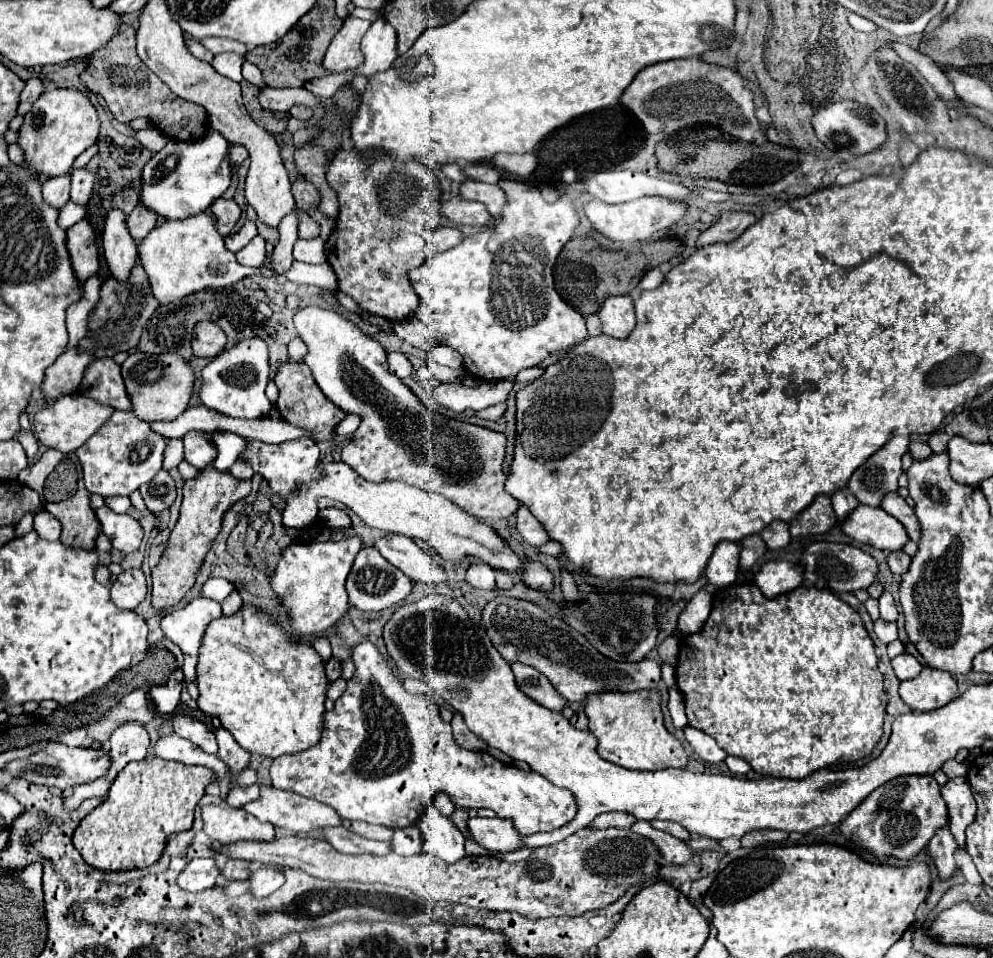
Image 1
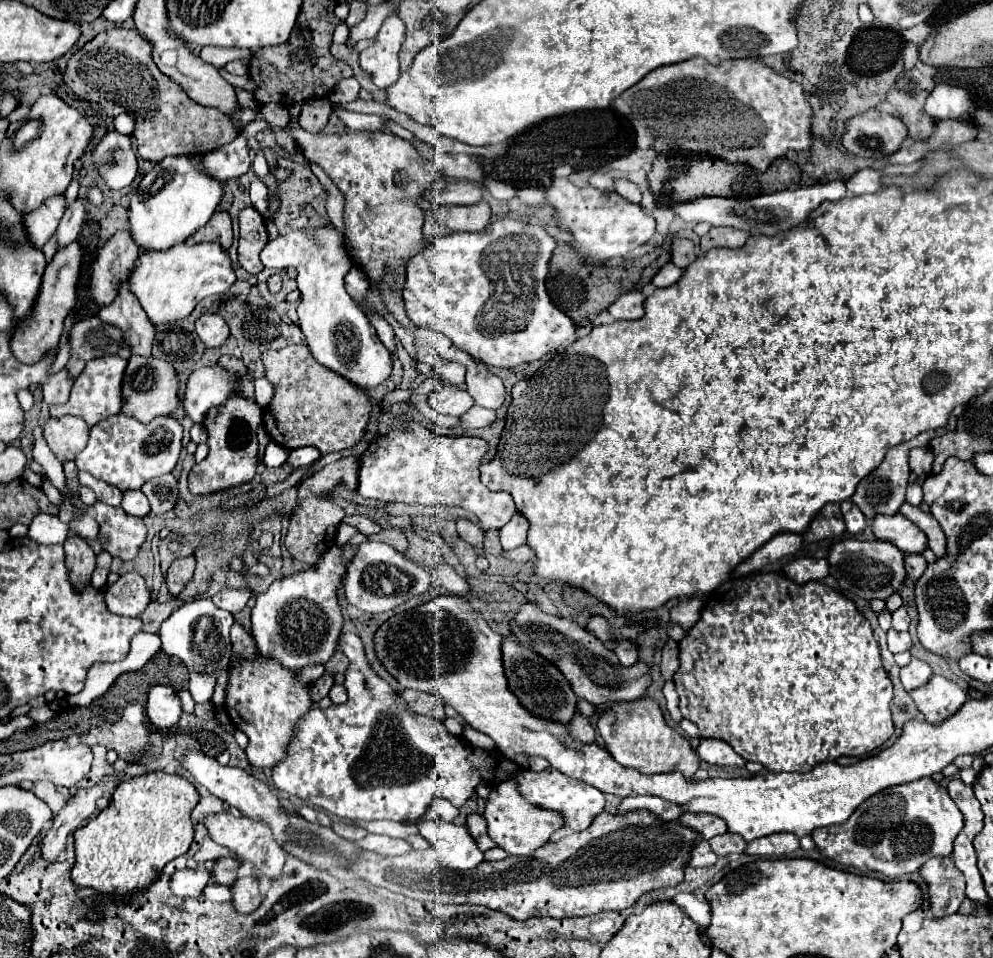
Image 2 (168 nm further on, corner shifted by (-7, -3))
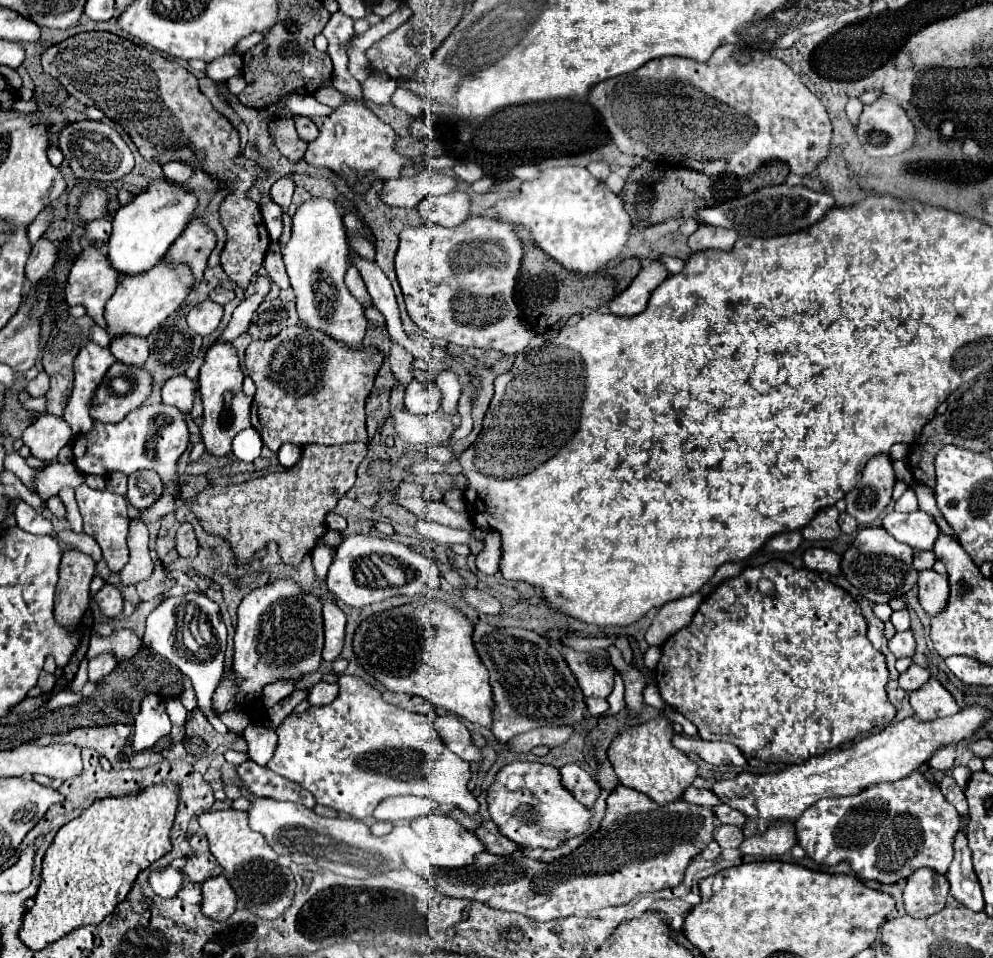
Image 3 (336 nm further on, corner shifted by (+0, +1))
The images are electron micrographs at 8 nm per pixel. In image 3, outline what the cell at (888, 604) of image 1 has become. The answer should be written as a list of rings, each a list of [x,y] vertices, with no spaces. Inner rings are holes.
[[[898,610],[898,612],[894,612],[892,618],[890,618],[890,622],[894,624],[896,632],[908,630],[908,628],[910,628],[910,614],[908,614],[908,610]]]

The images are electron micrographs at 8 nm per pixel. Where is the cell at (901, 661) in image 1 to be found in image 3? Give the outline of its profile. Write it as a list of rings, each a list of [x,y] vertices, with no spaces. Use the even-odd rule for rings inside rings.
[[[912,664],[904,674],[900,674],[900,686],[906,692],[916,692],[920,686],[924,686],[928,682],[928,678],[930,678],[928,670]]]

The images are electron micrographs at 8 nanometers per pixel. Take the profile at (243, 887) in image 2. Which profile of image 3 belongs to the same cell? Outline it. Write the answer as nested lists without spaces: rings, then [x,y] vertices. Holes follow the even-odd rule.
[[[220,874],[216,878],[208,878],[202,884],[202,900],[200,910],[210,920],[226,920],[236,910],[236,894],[228,886],[228,880]]]

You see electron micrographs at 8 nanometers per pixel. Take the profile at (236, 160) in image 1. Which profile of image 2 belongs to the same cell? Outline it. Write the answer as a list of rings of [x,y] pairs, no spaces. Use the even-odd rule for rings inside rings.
[[[243,134],[237,136],[231,144],[203,154],[203,170],[221,182],[247,174],[249,166],[249,148]]]

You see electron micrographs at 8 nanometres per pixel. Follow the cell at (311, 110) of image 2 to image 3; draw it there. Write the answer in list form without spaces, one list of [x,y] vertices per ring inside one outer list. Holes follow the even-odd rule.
[[[304,116],[296,118],[296,132],[298,132],[298,136],[300,136],[304,142],[312,142],[312,140],[318,136],[316,124],[314,124],[310,118],[304,118]]]

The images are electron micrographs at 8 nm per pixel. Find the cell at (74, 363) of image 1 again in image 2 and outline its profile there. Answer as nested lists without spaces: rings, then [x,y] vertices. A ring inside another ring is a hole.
[[[63,368],[55,374],[51,374],[49,380],[43,384],[43,400],[49,406],[63,404],[63,402],[69,400],[69,394],[71,394],[71,388],[73,388],[73,378],[67,372],[69,370]]]

